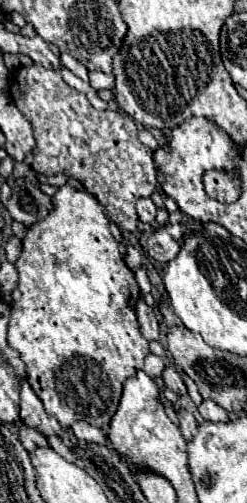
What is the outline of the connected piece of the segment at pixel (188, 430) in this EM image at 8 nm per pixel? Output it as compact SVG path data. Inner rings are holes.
M177 411L177 419L179 419L179 429L183 433L185 441L191 441L197 435L197 421L189 411Z

